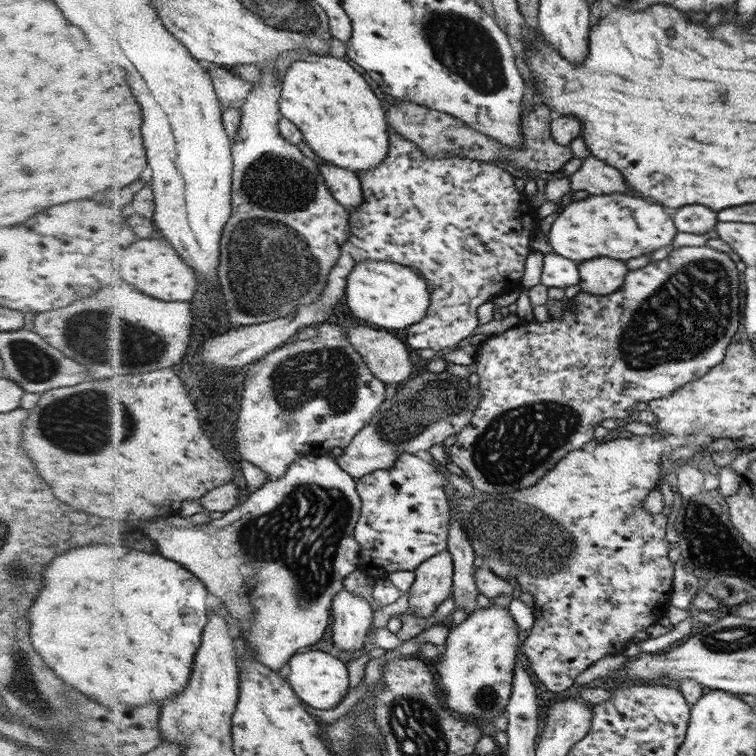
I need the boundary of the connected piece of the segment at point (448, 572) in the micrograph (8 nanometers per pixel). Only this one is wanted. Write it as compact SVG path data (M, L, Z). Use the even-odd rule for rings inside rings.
M446 550L439 552L425 560L415 570L415 581L406 593L409 597L409 609L406 614L415 612L419 617L431 617L439 608L440 604L451 596L453 592L453 560L451 552Z

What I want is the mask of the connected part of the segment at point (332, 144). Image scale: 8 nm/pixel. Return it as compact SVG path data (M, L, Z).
M308 54L285 77L281 111L304 133L304 141L327 162L355 173L376 169L388 152L388 124L378 96L351 62L332 55Z

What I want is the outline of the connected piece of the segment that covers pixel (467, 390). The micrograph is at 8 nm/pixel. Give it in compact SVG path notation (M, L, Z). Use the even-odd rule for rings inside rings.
M424 368L414 378L400 384L396 393L381 404L380 411L362 428L344 455L338 457L338 462L350 476L360 479L371 472L392 467L398 454L428 451L433 444L469 427L481 406L482 394L479 386L471 388L469 380L452 376L447 370L433 374Z

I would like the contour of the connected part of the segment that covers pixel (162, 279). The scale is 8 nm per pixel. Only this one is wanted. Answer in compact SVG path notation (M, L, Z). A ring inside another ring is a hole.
M140 238L126 250L126 260L122 274L128 282L136 284L148 296L170 300L170 302L190 302L200 288L198 273L189 265L184 256L180 256L178 249L166 239Z

